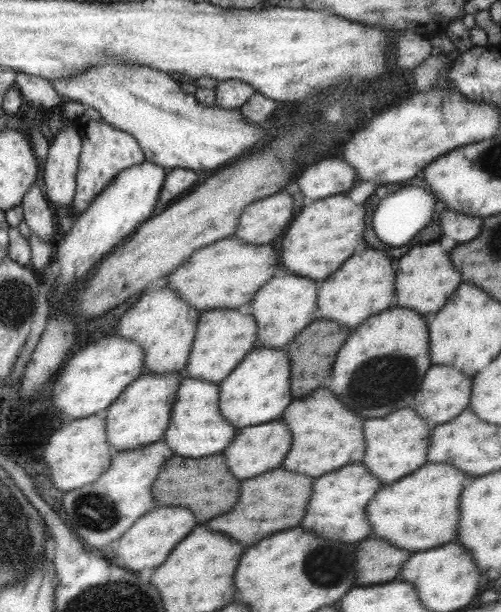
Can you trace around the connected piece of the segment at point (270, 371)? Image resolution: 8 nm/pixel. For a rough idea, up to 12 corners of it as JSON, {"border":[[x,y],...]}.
{"border":[[255,347],[220,385],[238,429],[292,403],[286,349]]}

